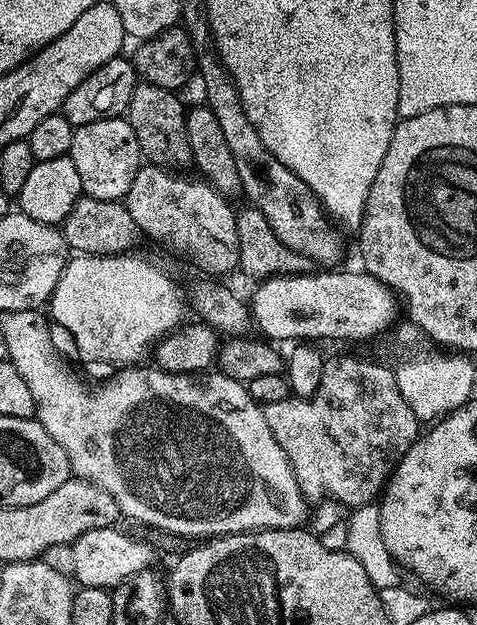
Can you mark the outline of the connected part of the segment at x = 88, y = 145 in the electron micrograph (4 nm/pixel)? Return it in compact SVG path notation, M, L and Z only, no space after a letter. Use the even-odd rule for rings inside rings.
M110 116L78 125L69 155L81 177L83 195L102 200L122 201L141 166L137 134L133 134L133 126L123 116Z

